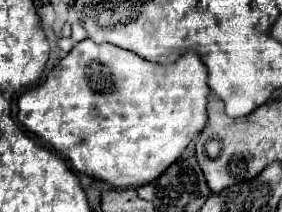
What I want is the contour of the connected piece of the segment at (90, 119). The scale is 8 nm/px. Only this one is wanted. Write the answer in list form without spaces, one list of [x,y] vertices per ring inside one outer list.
[[[84,39],[84,41],[76,43],[74,49],[64,59],[60,59],[60,63],[54,67],[54,71],[50,71],[50,75],[46,77],[44,83],[40,83],[38,87],[26,91],[18,99],[18,121],[28,131],[32,131],[36,137],[40,137],[42,141],[50,143],[62,157],[66,157],[70,161],[70,165],[78,173],[86,173],[90,177],[102,179],[102,181],[106,181],[106,183],[110,183],[114,187],[122,187],[122,189],[126,189],[126,187],[140,187],[140,185],[146,185],[146,183],[158,179],[184,153],[184,149],[188,147],[188,143],[192,141],[192,137],[198,135],[206,127],[206,123],[208,123],[206,99],[208,99],[208,93],[210,93],[210,87],[208,87],[206,79],[208,79],[206,65],[200,61],[200,57],[194,51],[188,51],[186,55],[182,55],[172,65],[158,65],[158,63],[150,63],[150,61],[142,59],[140,55],[136,55],[136,53],[132,53],[128,49],[122,49],[118,45],[112,45],[112,43],[94,43],[92,39]]]

